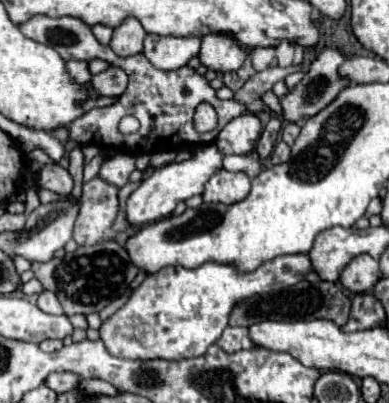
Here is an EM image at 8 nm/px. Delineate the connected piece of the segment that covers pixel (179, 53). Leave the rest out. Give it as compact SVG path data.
M146 35L144 39L144 57L158 69L172 71L188 65L192 57L198 57L202 39L192 37L162 37Z

